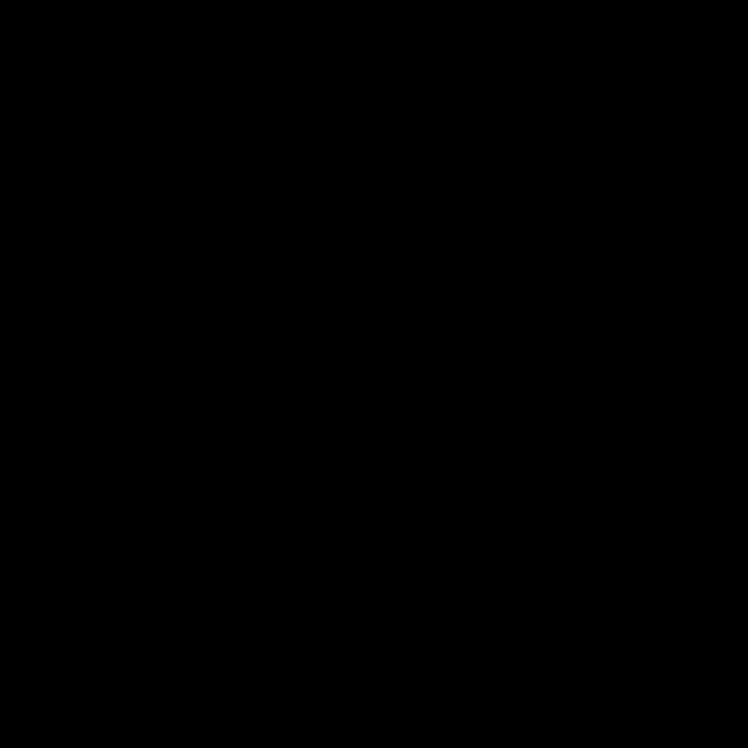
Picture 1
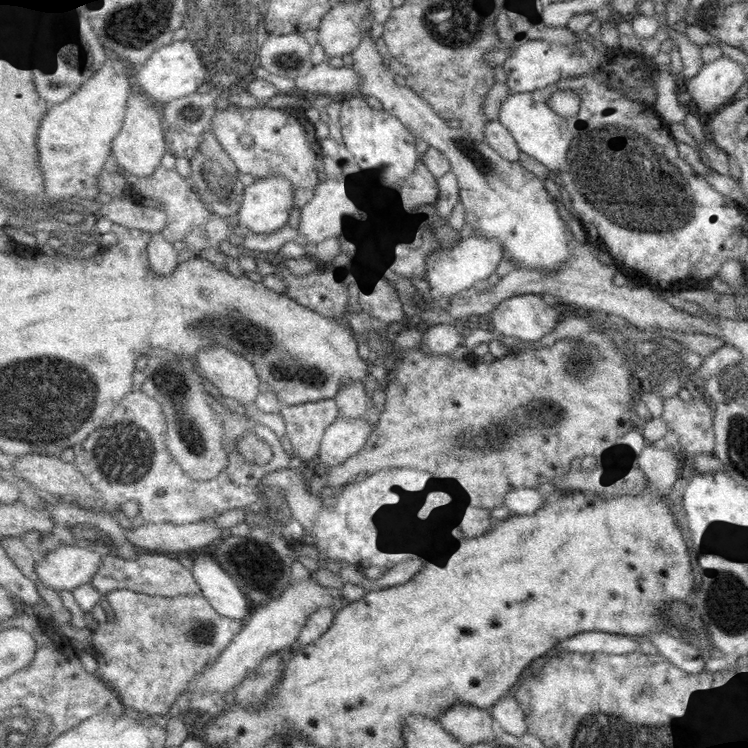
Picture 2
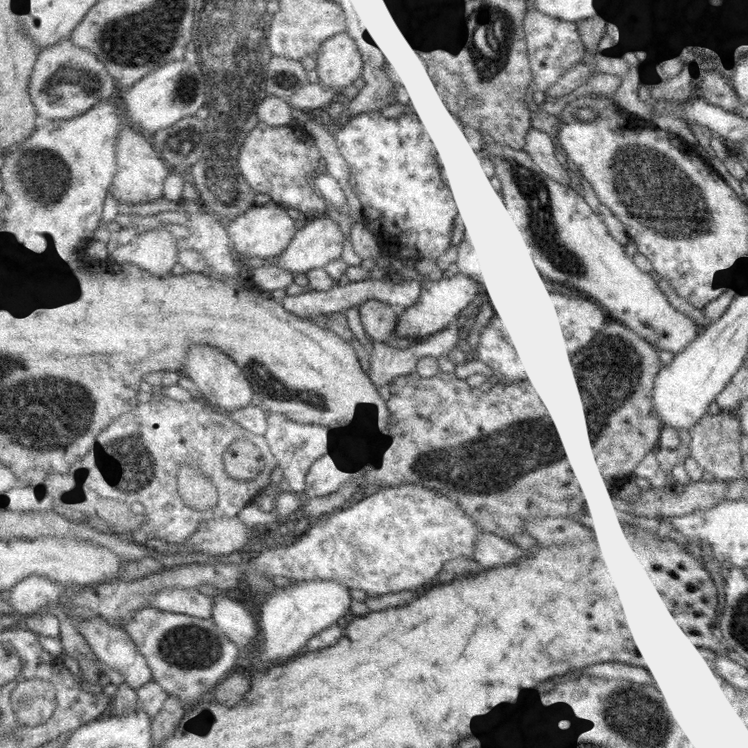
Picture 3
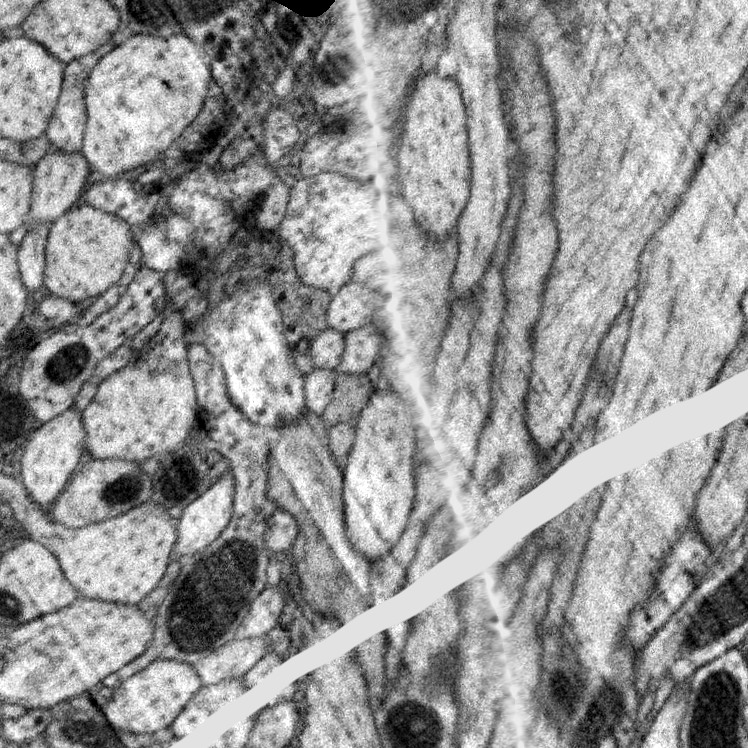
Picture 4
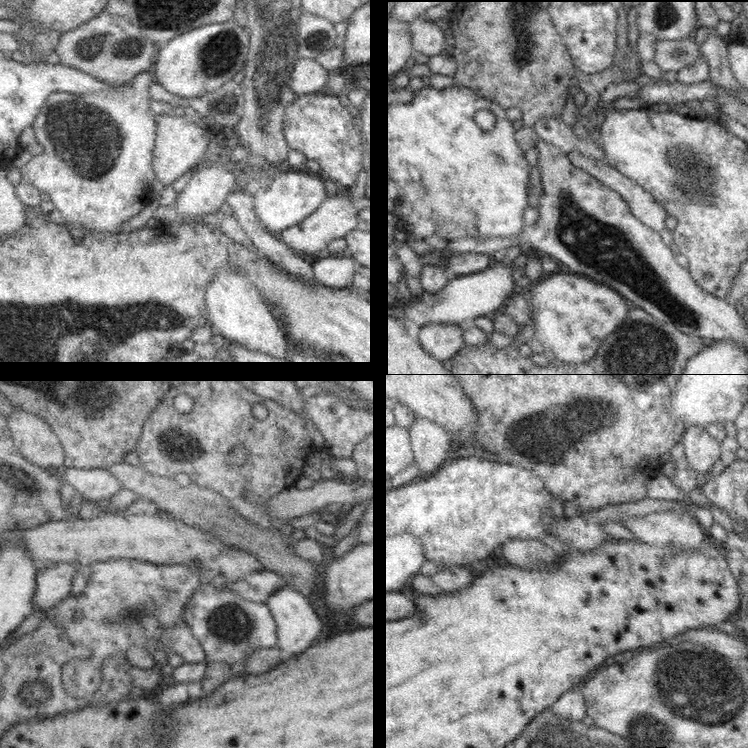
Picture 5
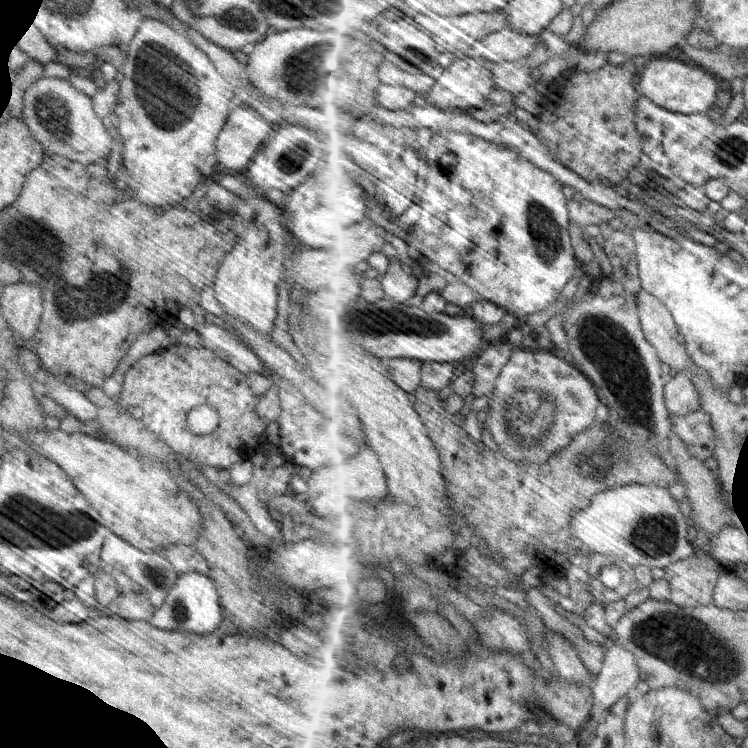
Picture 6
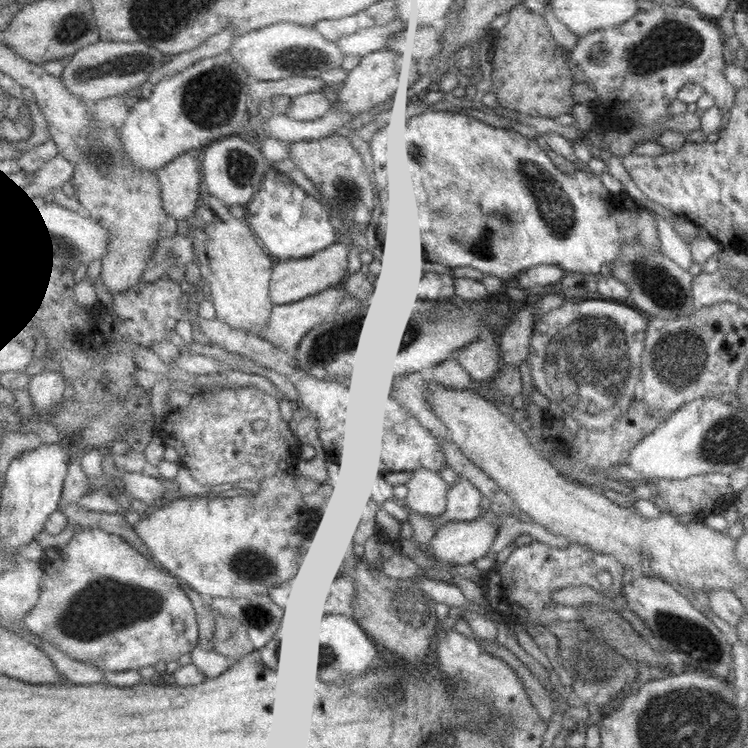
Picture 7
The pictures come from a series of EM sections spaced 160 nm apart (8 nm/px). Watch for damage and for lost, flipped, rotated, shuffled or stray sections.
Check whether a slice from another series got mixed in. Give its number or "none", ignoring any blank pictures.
4

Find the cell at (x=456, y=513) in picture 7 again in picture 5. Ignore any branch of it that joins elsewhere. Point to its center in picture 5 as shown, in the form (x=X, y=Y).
(x=430, y=444)

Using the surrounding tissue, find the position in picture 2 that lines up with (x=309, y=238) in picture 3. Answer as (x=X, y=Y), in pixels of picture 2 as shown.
(x=301, y=223)

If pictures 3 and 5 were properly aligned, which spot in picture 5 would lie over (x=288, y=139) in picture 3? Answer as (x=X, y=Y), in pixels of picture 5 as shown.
(x=323, y=98)

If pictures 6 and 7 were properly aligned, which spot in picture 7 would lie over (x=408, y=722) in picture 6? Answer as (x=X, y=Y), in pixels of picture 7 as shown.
(x=565, y=689)

